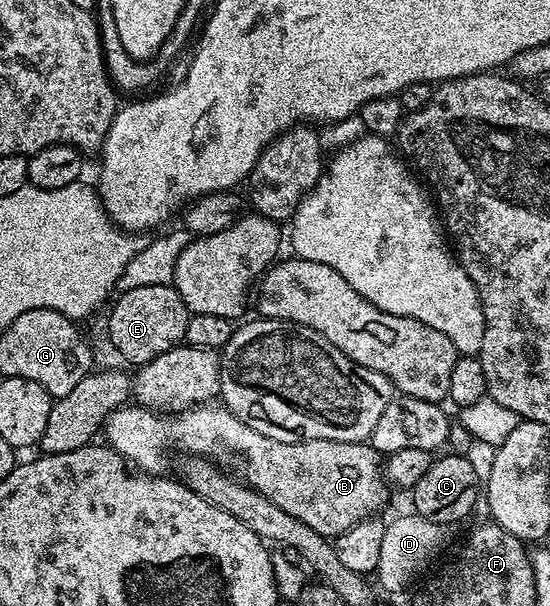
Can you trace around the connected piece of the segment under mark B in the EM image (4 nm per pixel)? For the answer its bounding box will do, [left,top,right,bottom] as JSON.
[105,405,388,537]

